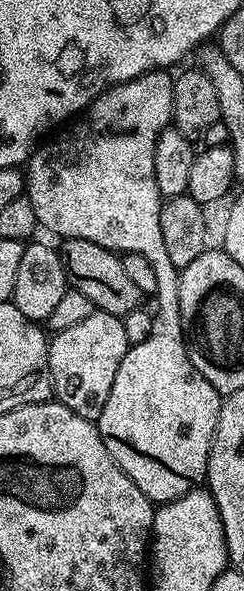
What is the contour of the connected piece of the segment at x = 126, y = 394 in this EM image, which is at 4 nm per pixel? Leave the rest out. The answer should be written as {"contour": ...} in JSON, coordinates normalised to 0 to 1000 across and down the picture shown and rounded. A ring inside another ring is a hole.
{"contour":[[[639,118],[594,122],[557,135],[520,135],[508,142],[443,151],[406,168],[377,173],[369,183],[352,184],[348,195],[324,200],[344,200],[344,203],[311,201],[287,215],[258,220],[279,220],[279,223],[246,222],[238,225],[246,230],[230,237],[209,237],[197,244],[189,240],[164,242],[102,279],[102,330],[135,349],[135,360],[148,364],[160,382],[197,384],[258,406],[332,403],[348,409],[398,409],[398,416],[451,420],[475,430],[533,430],[594,437],[594,443],[611,443],[611,450],[627,450],[627,464],[643,464],[643,491],[627,497],[627,508],[652,513],[652,535],[648,528],[623,533],[619,563],[578,579],[537,582],[520,591],[512,606],[496,606],[496,619],[480,619],[480,640],[463,640],[463,660],[447,660],[447,673],[430,679],[430,694],[414,694],[398,712],[406,733],[430,748],[430,761],[447,761],[447,768],[480,782],[492,795],[549,816],[561,829],[578,829],[578,836],[594,836],[594,843],[611,843],[623,854],[635,856],[689,853],[701,846],[725,846],[779,832],[803,831],[844,814],[848,777],[865,766],[865,750],[881,739],[898,695],[914,685],[906,667],[791,619],[791,613],[766,597],[766,580],[750,570],[750,547],[742,545],[742,525],[734,523],[738,455],[709,450],[709,442],[693,438],[693,428],[676,425],[676,403],[660,403],[660,355],[668,354],[672,333],[656,332],[643,321],[627,267],[635,266],[643,234],[693,215],[709,203],[701,193],[701,181],[709,179],[705,140],[709,129],[697,120]]]}

